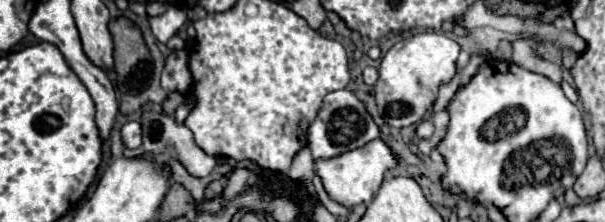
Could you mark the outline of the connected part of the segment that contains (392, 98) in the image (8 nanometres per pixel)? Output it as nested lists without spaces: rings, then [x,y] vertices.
[[[421,32],[397,42],[381,60],[379,80],[375,84],[375,100],[379,114],[389,126],[405,128],[419,124],[433,110],[439,88],[449,84],[457,74],[457,58],[461,46],[445,32]]]

